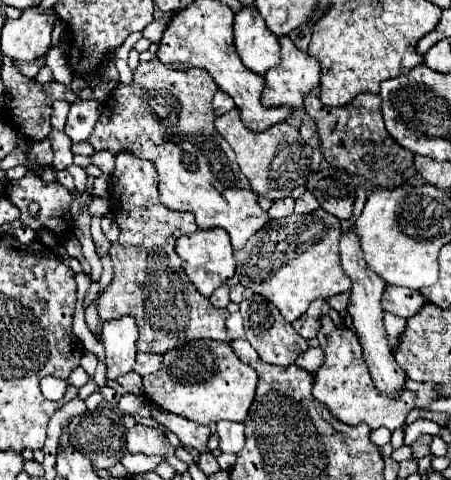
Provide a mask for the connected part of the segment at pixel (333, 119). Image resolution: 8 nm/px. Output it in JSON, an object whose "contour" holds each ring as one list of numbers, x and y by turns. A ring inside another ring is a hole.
{"contour":[[307,94,305,112,313,116,319,126,319,140,321,140,323,156,331,166,341,168,349,174,363,176,365,180,381,188,403,186,407,180,411,180,417,174,417,168,413,164,415,154,399,146,385,130,385,124,381,118,381,96,379,94,359,94,351,100,351,104,343,108,329,108,315,94],[367,154,375,158,373,164,363,162,363,156]]}

